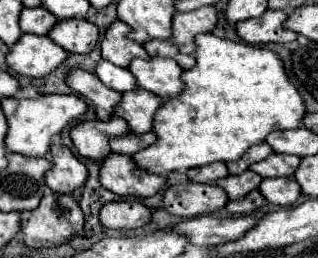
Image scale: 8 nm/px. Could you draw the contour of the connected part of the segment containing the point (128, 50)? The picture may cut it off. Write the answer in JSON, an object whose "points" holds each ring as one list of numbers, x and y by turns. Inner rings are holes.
{"points":[[115,21,103,41,101,41,101,53,103,53,103,59,119,65,119,67,129,67,129,63,135,59,135,57,141,57,141,59,149,59,147,51,135,43,133,39,129,39,131,27,123,21]]}

